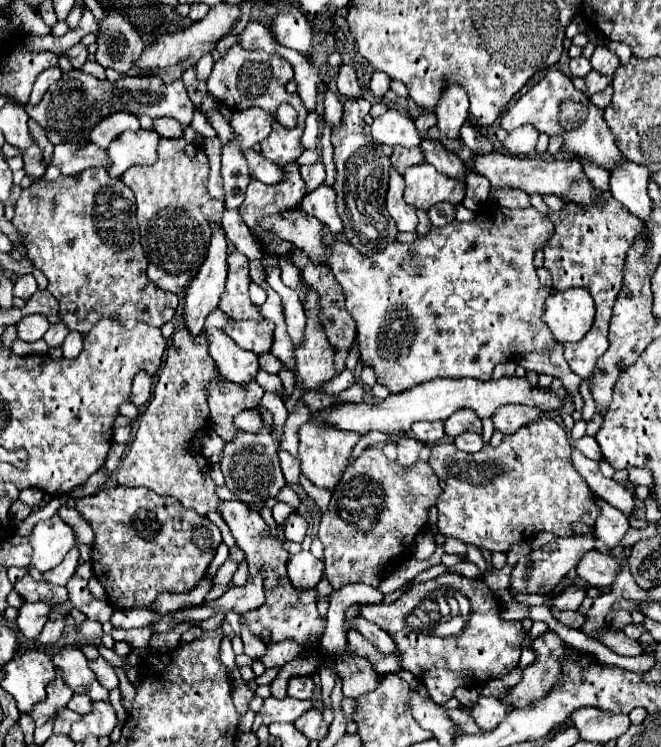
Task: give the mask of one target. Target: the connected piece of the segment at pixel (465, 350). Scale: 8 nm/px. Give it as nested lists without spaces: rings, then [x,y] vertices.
[[[535,207],[515,211],[497,209],[497,221],[473,219],[467,223],[451,221],[445,227],[431,227],[431,231],[419,235],[415,243],[395,241],[369,257],[357,253],[343,237],[333,237],[333,241],[325,245],[325,225],[315,217],[309,217],[303,209],[265,217],[261,227],[273,229],[281,239],[295,243],[313,263],[331,267],[345,291],[347,309],[357,321],[361,363],[373,367],[377,383],[387,385],[391,393],[407,391],[433,377],[473,377],[487,381],[497,363],[513,361],[523,353],[545,351],[547,347],[557,345],[557,339],[541,321],[545,301],[553,291],[541,285],[533,263],[535,251],[553,235],[553,223]]]

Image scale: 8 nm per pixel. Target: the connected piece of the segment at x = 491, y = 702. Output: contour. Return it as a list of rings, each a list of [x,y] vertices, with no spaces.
[[[479,697],[475,707],[471,709],[471,715],[481,729],[491,731],[505,719],[507,707],[495,697]]]

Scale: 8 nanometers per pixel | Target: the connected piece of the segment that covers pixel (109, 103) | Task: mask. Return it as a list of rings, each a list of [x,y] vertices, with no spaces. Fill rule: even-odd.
[[[71,69],[63,75],[61,87],[59,81],[49,87],[43,99],[35,107],[27,107],[31,119],[35,119],[47,133],[47,139],[53,145],[71,143],[75,147],[85,147],[89,143],[91,129],[107,115],[115,111],[129,111],[133,115],[147,115],[151,119],[173,117],[181,125],[189,125],[193,119],[193,103],[187,97],[185,83],[173,81],[163,83],[155,77],[121,77],[117,81],[97,79],[81,69]]]

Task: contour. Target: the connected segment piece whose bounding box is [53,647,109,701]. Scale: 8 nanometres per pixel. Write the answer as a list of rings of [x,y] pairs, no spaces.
[[[65,647],[61,649],[55,657],[53,663],[63,671],[65,683],[81,695],[91,697],[91,701],[109,701],[109,689],[105,689],[97,677],[93,677],[93,671],[89,669],[89,663],[85,655],[75,649],[75,647]]]

